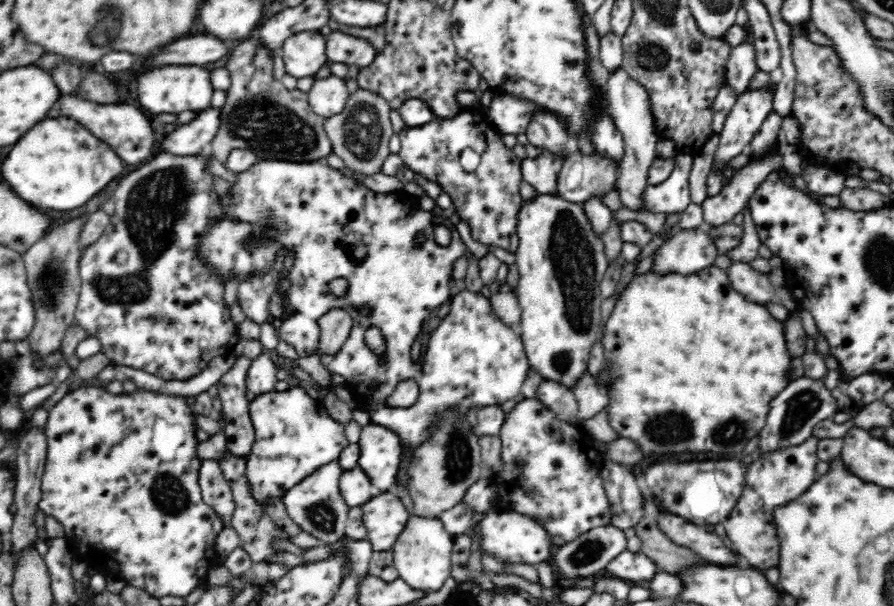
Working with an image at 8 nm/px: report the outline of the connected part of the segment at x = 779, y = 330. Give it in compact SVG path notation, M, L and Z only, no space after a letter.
M709 266L698 272L681 275L678 273L656 275L648 271L636 275L620 294L614 312L606 322L602 344L604 356L613 374L613 383L609 390L609 425L618 432L620 437L631 438L636 441L645 458L651 456L666 456L666 454L680 454L680 452L716 452L716 454L741 454L747 442L760 434L767 425L767 416L770 412L771 400L774 400L791 382L791 364L793 356L786 346L783 322L770 314L765 306L748 301L740 294L731 282L728 273L723 268Z

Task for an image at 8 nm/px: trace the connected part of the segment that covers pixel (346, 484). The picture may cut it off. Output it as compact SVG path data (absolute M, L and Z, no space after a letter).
M359 466L340 474L338 488L350 508L361 507L381 493L381 490L372 485L366 473Z

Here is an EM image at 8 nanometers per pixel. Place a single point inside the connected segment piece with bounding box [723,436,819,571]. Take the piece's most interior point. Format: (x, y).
(775, 479)

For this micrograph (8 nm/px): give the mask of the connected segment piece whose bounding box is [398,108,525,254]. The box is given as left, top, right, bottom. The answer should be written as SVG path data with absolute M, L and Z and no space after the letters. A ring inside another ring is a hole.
M462 108L450 118L435 117L432 122L417 128L406 126L398 136L401 140L399 155L404 167L436 183L450 196L454 214L458 215L460 222L467 223L474 241L516 253L519 246L517 215L525 202L519 192L523 180L521 162L512 149L504 145L499 132L478 124L472 117L472 110ZM468 148L480 156L474 172L466 172L460 164L460 154Z

